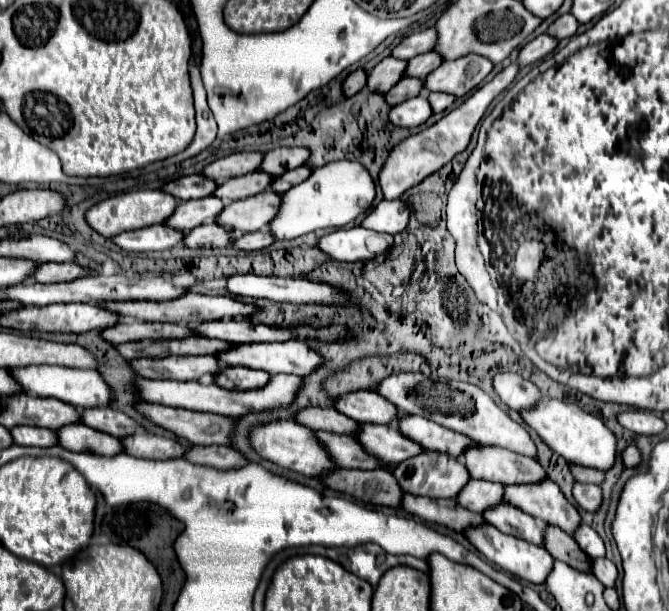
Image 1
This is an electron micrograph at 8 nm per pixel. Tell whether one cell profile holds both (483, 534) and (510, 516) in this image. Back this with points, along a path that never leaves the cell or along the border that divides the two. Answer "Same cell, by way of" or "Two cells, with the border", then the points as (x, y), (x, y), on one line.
Two cells, with the border (485, 521), (495, 525), (501, 533), (524, 539), (529, 543), (534, 543), (536, 546), (543, 546)

